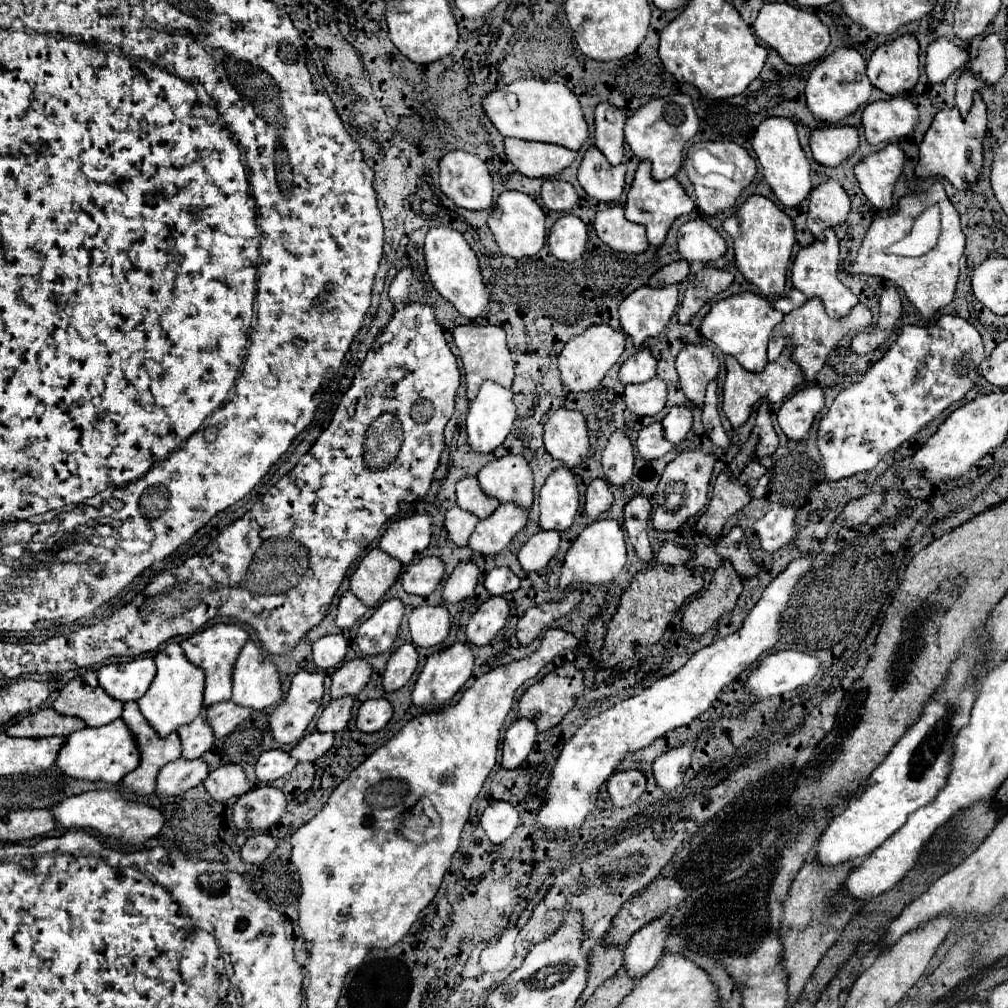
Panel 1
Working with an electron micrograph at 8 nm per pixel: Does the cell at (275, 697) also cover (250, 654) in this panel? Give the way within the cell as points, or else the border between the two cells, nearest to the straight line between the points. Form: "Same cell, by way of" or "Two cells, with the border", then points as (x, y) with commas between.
Same cell, by way of (261, 696)

